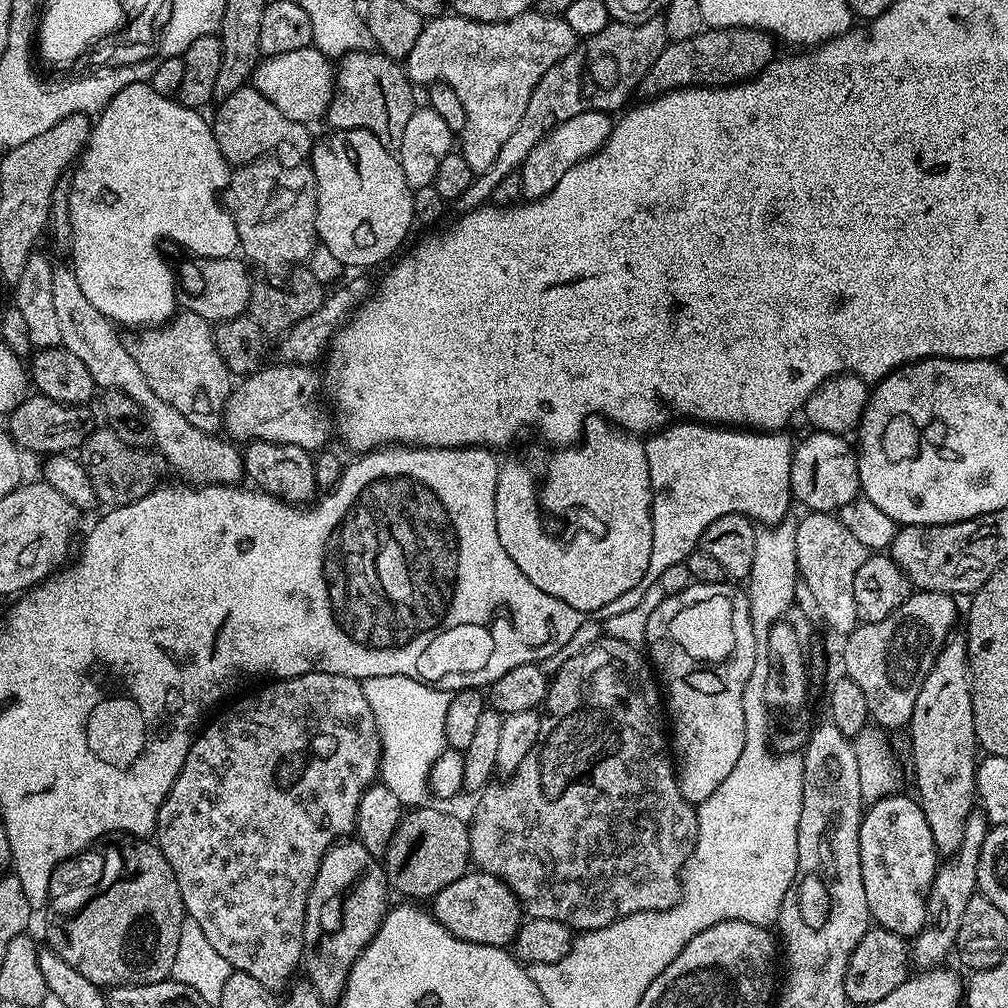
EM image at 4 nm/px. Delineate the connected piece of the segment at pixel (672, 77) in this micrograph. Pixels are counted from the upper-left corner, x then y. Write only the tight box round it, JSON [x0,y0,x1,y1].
[643,28,773,98]

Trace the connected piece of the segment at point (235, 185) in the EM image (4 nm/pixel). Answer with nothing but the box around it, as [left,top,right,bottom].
[222,158,317,272]

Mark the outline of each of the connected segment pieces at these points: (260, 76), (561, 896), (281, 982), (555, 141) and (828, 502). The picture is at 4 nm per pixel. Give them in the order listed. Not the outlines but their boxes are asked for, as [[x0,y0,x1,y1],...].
[[250,46,333,125],[468,638,697,927],[154,672,380,994],[518,110,614,201],[790,430,861,513]]

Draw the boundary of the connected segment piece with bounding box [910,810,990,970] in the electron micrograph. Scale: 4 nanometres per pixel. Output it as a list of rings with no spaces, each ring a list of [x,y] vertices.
[[[971,812],[966,818],[966,830],[962,830],[962,842],[958,850],[937,867],[936,877],[928,891],[928,923],[910,940],[910,960],[917,969],[927,970],[943,965],[947,961],[944,959],[947,958],[948,952],[950,956],[955,949],[958,922],[962,922],[962,910],[966,910],[966,902],[977,891],[978,858],[982,854],[982,842],[986,842],[989,827],[983,812]]]

